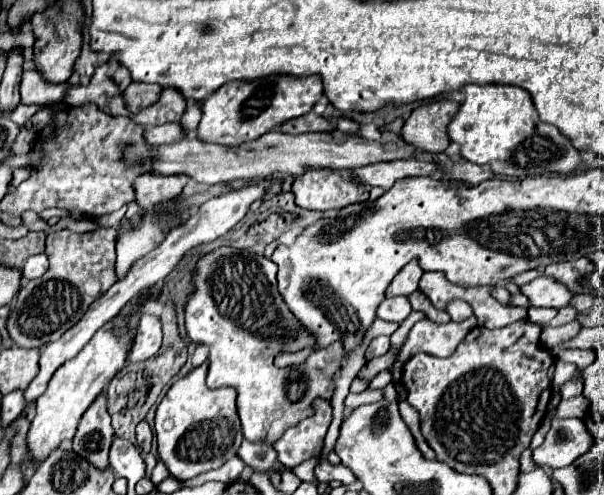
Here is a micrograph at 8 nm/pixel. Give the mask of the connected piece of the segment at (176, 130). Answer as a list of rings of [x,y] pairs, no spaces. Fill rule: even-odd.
[[[165,123],[165,125],[157,125],[157,127],[145,127],[145,141],[147,145],[165,145],[171,141],[179,141],[181,137],[185,137],[185,133],[181,131],[179,123]]]

